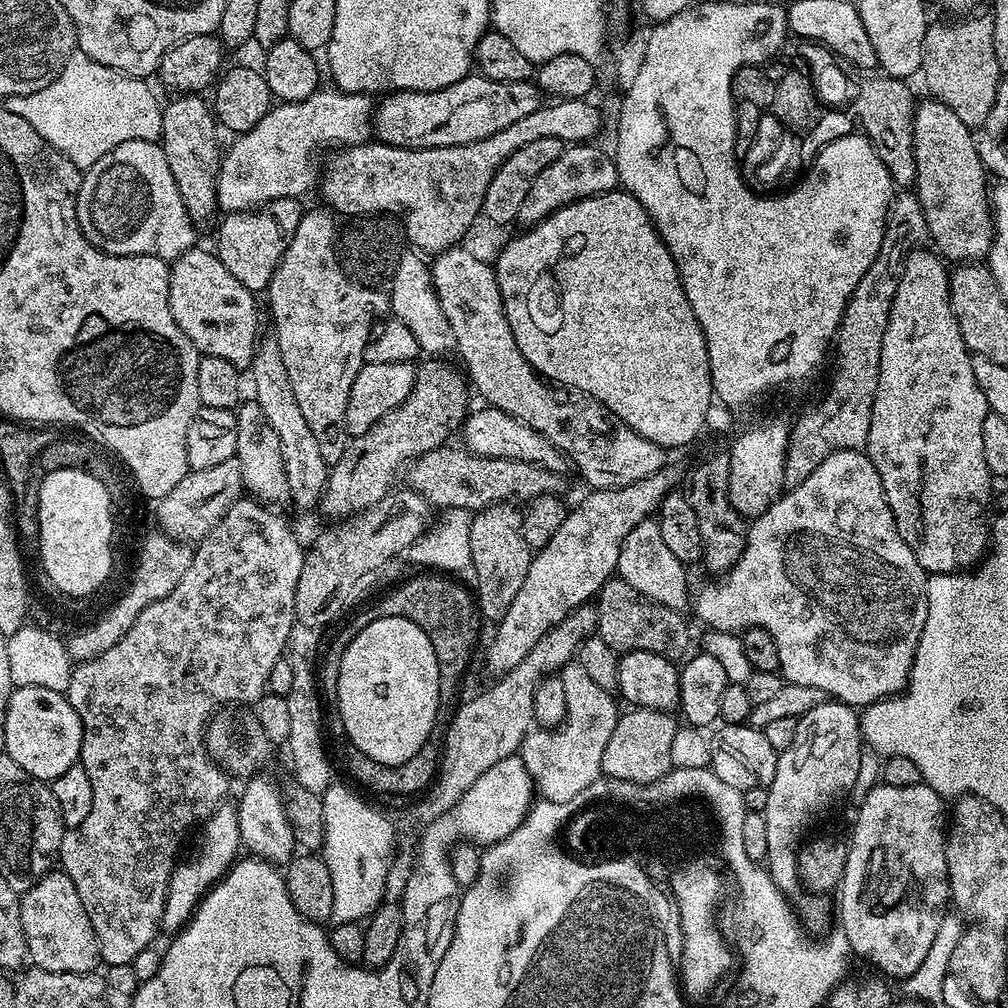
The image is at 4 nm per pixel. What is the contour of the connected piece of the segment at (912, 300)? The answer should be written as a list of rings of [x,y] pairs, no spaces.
[[[924,246],[909,252],[904,259],[902,274],[898,278],[898,286],[894,290],[894,302],[890,306],[890,318],[886,326],[886,334],[882,338],[882,354],[880,355],[880,369],[878,370],[878,390],[874,394],[874,406],[870,414],[870,434],[866,451],[870,462],[874,462],[874,470],[878,470],[878,478],[882,478],[882,490],[886,494],[886,502],[894,514],[894,522],[898,526],[898,534],[914,550],[914,558],[929,574],[938,572],[958,572],[973,567],[987,553],[990,547],[990,528],[984,524],[984,507],[993,499],[992,483],[994,477],[986,466],[986,454],[982,454],[982,422],[990,414],[986,394],[978,386],[978,378],[974,378],[972,366],[973,353],[968,351],[966,342],[962,338],[962,330],[958,330],[958,318],[954,318],[954,310],[950,302],[948,289],[949,269],[944,269],[945,261],[935,251],[927,252]]]

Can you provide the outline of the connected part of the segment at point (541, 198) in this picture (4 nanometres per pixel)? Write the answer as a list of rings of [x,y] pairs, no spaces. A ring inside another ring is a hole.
[[[592,142],[567,145],[558,154],[558,158],[534,179],[518,209],[516,220],[524,223],[524,226],[531,226],[544,220],[551,212],[565,208],[567,204],[613,191],[618,184],[616,161],[609,153],[607,156],[602,149],[595,148],[596,146]]]

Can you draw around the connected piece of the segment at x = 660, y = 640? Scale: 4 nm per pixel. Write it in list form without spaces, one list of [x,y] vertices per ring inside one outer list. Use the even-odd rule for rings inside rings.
[[[613,578],[606,581],[594,597],[597,612],[596,632],[618,654],[634,650],[650,650],[669,658],[683,657],[688,648],[688,624],[684,612],[662,606],[646,594],[634,590],[625,580]]]

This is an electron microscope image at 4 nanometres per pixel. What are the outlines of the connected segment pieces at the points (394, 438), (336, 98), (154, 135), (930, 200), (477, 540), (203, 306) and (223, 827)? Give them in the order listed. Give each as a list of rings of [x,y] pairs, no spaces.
[[[428,358],[425,361],[416,369],[414,390],[406,394],[406,402],[390,410],[390,414],[378,418],[378,422],[374,422],[366,434],[351,437],[346,454],[342,454],[342,458],[331,465],[328,484],[318,505],[319,511],[329,516],[329,521],[339,522],[377,504],[383,496],[393,491],[392,475],[400,467],[401,471],[422,454],[445,447],[451,441],[448,439],[452,432],[461,431],[470,411],[470,388],[461,369],[443,364],[445,361],[440,358]]]
[[[335,86],[321,87],[302,102],[277,103],[258,126],[237,135],[229,148],[227,145],[216,187],[219,211],[250,212],[278,198],[300,198],[303,192],[311,188],[313,191],[318,184],[318,161],[322,153],[333,146],[369,143],[374,132],[373,115],[371,95],[342,92]]]
[[[73,54],[66,62],[66,66],[61,70],[60,77],[50,86],[38,90],[34,94],[25,96],[7,97],[6,103],[18,118],[26,118],[50,146],[54,146],[70,162],[74,162],[81,170],[87,170],[102,158],[102,154],[110,154],[114,146],[118,146],[127,140],[150,140],[159,141],[160,131],[162,130],[162,111],[161,101],[156,101],[156,96],[147,88],[143,79],[128,76],[124,72],[114,70],[110,66],[102,66],[102,62],[94,62],[90,57],[83,54]]]
[[[931,98],[921,99],[916,106],[916,113],[914,114],[914,154],[916,155],[916,182],[914,191],[916,196],[920,199],[922,206],[922,214],[924,221],[928,227],[927,235],[932,236],[935,251],[941,257],[947,258],[952,262],[976,262],[981,258],[987,257],[990,246],[992,245],[992,205],[990,203],[990,180],[984,170],[984,163],[976,149],[976,136],[973,129],[966,126],[966,122],[962,122],[962,118],[958,118],[958,114],[954,114],[954,110],[950,110],[950,106],[946,106],[941,100],[933,100]]]
[[[512,502],[491,504],[473,515],[470,526],[470,568],[476,576],[477,609],[483,619],[491,622],[498,622],[509,609],[534,555],[522,534],[524,512],[516,508],[519,507]]]
[[[193,246],[186,250],[177,260],[170,264],[170,282],[168,283],[168,301],[170,310],[174,314],[174,322],[194,342],[194,346],[200,352],[201,356],[213,356],[214,358],[226,358],[236,368],[247,369],[252,363],[252,355],[256,353],[256,346],[261,339],[260,332],[260,308],[256,305],[257,297],[222,266],[219,256],[215,251],[208,252],[201,246]]]
[[[232,802],[221,804],[216,813],[204,821],[202,831],[199,833],[199,835],[201,834],[200,845],[197,846],[196,853],[193,856],[185,855],[177,863],[172,872],[172,881],[168,887],[168,897],[164,907],[162,928],[165,933],[167,931],[168,934],[179,932],[192,919],[193,914],[196,913],[196,907],[204,899],[204,895],[228,873],[229,868],[241,855],[242,845],[236,807],[237,805]]]

